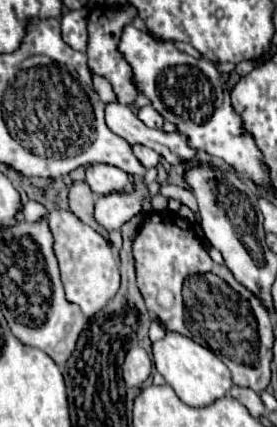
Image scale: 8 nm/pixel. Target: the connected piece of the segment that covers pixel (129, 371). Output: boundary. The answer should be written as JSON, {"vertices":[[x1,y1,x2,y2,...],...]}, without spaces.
{"vertices":[[132,347,126,353,124,365,122,365,122,379,128,387,140,387,152,371,150,355,142,347]]}

